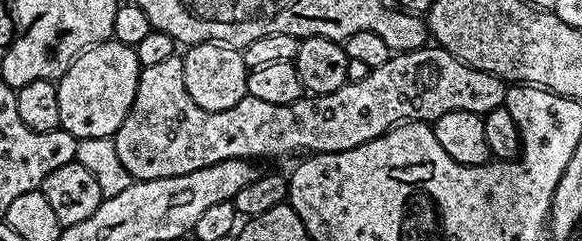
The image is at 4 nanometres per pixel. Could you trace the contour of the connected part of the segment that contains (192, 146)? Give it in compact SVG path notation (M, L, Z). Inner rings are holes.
M428 44L422 46L420 50L404 50L392 53L391 58L385 60L385 64L369 70L368 75L363 80L357 80L356 82L347 81L341 88L337 88L337 92L304 96L293 104L269 104L265 100L257 100L248 96L242 98L237 104L233 104L233 108L222 110L221 112L209 112L205 108L201 108L201 104L197 104L193 100L193 96L189 96L189 92L183 86L183 63L180 55L173 53L167 60L162 60L157 64L140 69L137 96L133 100L133 104L121 124L121 128L114 136L115 147L117 148L117 160L121 160L121 164L125 168L127 175L132 179L144 182L145 180L161 180L169 176L185 176L185 172L197 172L197 168L209 168L209 164L221 164L221 160L233 160L234 158L250 158L252 160L260 160L259 158L283 158L286 154L297 153L298 150L307 150L303 152L314 152L317 154L345 152L349 148L357 148L377 136L388 134L393 127L405 122L433 124L438 118L445 116L445 112L473 112L480 116L493 112L498 106L506 103L507 87L508 83L504 79L498 78L495 74L490 74L489 72L478 70L469 64L465 64L459 58L453 57L449 51L444 50L438 44Z

